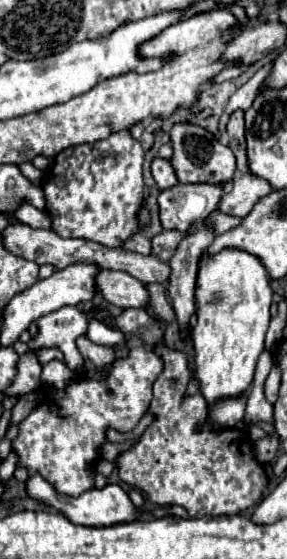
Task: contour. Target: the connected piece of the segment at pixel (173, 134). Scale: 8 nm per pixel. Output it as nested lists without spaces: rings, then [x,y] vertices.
[[[174,123],[170,131],[170,143],[174,149],[172,167],[180,183],[224,183],[232,181],[236,171],[236,159],[228,145],[222,145],[208,129],[194,123]]]

